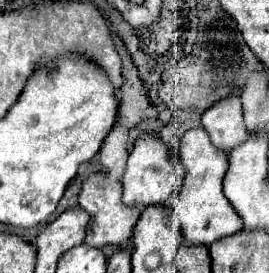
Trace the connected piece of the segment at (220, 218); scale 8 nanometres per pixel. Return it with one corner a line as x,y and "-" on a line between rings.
194,127
186,131
180,143
180,159
186,165
186,175
182,179
180,191
168,201
170,211
182,227
186,245
212,245
214,241
234,235
240,231
240,215
228,207
228,201
222,193
222,179
228,171
228,155
218,147
212,147
204,127

